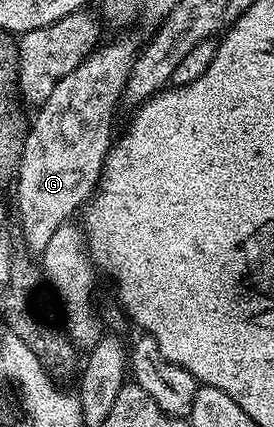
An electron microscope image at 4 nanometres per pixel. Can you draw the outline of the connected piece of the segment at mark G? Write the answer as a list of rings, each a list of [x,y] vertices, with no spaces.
[[[124,43],[103,44],[85,57],[81,65],[76,66],[68,75],[64,75],[52,87],[52,95],[33,115],[32,124],[24,140],[23,159],[20,160],[18,221],[22,224],[22,237],[25,248],[31,254],[41,255],[44,247],[48,247],[48,239],[56,235],[60,226],[67,224],[70,217],[79,212],[90,200],[102,177],[102,165],[110,151],[112,136],[110,124],[114,121],[114,108],[119,108],[124,83],[128,83],[128,75],[132,71],[132,63],[136,51]]]

